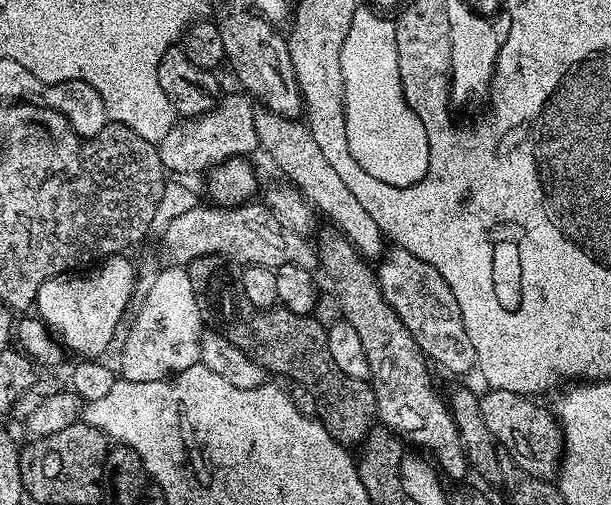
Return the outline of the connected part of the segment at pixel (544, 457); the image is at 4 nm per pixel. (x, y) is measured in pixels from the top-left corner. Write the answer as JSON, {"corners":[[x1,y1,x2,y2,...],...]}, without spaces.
{"corners":[[486,389,480,395,483,421,498,447,506,450,527,472,536,478,553,480,558,477,565,452,565,435,561,433,561,423,549,414,528,394,516,394,506,390]]}

